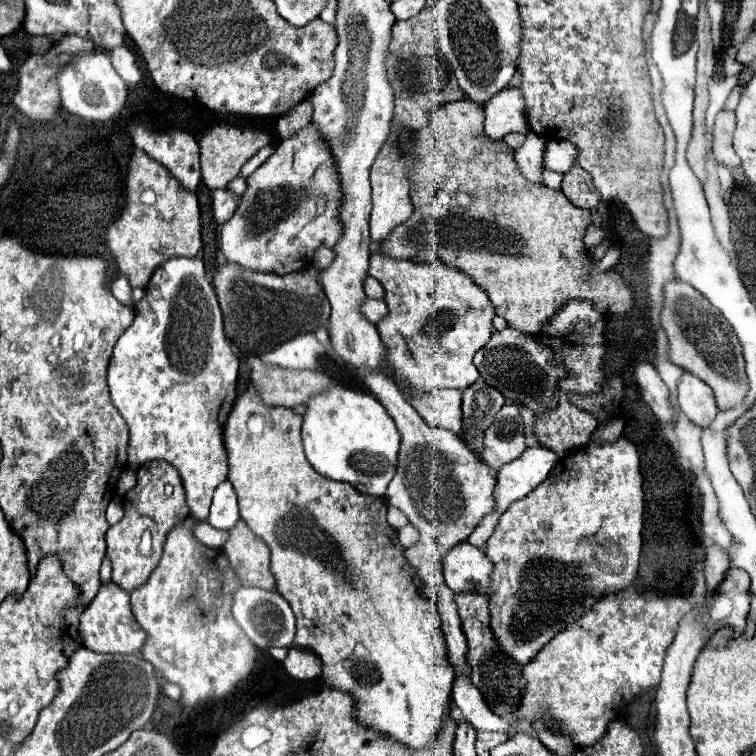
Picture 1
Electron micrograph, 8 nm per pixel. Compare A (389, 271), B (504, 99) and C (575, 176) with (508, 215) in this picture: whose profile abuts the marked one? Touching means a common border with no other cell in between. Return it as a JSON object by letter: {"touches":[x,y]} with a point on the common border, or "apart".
{"A":{"touches":[445,265]},"B":{"touches":[483,130]},"C":{"touches":[573,203]}}

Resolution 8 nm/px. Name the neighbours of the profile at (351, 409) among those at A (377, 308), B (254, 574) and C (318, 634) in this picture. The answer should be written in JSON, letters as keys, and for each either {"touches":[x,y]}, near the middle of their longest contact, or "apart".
{"A":"apart","B":"apart","C":{"touches":[330,477]}}

